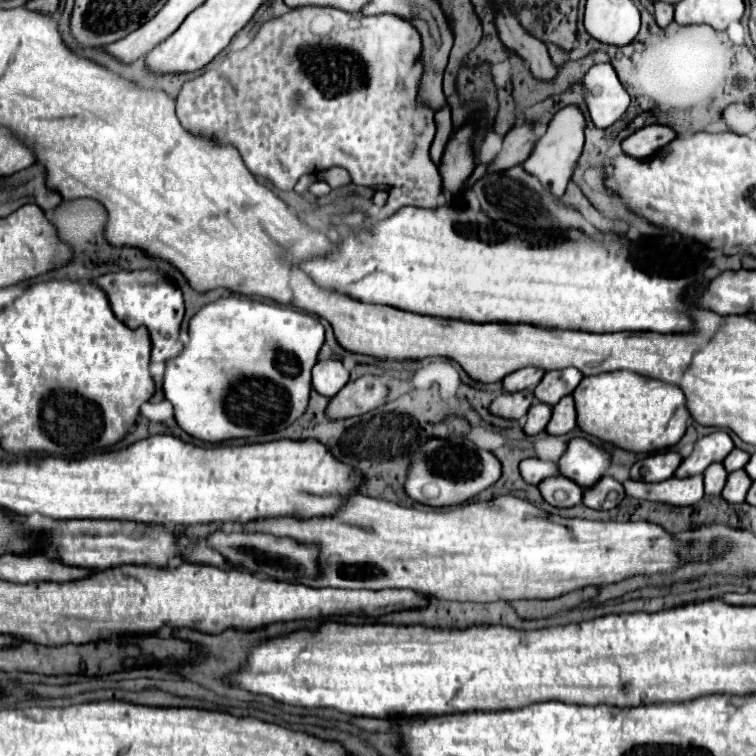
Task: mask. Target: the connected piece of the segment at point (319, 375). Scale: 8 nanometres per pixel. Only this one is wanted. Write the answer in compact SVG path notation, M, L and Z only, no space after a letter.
M330 360L328 364L318 362L312 370L312 386L322 396L336 396L348 384L348 370L342 366L340 360Z

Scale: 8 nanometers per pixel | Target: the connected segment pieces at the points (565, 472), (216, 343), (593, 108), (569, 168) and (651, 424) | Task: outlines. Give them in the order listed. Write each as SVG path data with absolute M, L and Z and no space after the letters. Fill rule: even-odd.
M572 438L566 452L558 460L560 474L574 480L582 488L594 486L610 466L610 456L590 444L586 438Z
M230 296L230 298L220 298L212 304L206 304L200 312L194 314L194 318L190 320L190 344L182 350L180 356L172 358L166 362L166 372L164 372L164 396L166 400L172 402L174 406L174 416L178 426L190 434L196 440L202 442L210 442L210 444L218 444L224 440L232 440L232 438L252 438L252 436L260 436L266 432L276 432L276 430L284 430L290 424L294 424L306 410L308 406L308 398L310 398L310 370L316 364L318 352L324 344L324 326L318 322L316 316L310 316L306 312L300 310L292 310L288 306L280 306L280 304L266 304L266 302L258 302L258 300L250 300L244 296Z
M610 64L592 66L582 80L586 88L586 106L596 128L608 128L630 106L630 96L620 84Z
M566 106L552 118L546 134L538 140L534 152L522 166L526 172L536 176L554 196L560 198L574 174L576 162L582 154L582 146L584 146L584 116L578 106Z
M608 372L584 378L572 392L576 422L582 432L628 452L654 452L674 446L686 432L686 398L678 386L664 384L634 372Z

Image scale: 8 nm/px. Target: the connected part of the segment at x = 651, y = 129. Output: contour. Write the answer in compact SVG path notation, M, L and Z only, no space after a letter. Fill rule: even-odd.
M644 126L632 136L622 140L622 150L632 158L648 158L662 150L676 138L674 130L668 126Z

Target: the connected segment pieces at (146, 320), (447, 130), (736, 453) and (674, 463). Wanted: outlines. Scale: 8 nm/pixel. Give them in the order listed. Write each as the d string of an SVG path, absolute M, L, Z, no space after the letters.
M136 270L136 272L112 272L104 274L96 280L96 286L104 290L104 294L110 300L110 306L114 310L114 316L126 324L128 328L138 328L146 326L148 332L156 328L156 324L176 324L180 328L182 318L184 318L184 300L182 292L172 286L160 272L156 270Z
M450 106L442 108L436 112L436 126L438 126L438 132L436 132L436 138L432 142L432 148L430 148L430 156L436 164L440 164L440 158L442 158L442 152L444 152L444 146L446 142L450 140L452 136L452 120L450 120Z
M734 448L734 450L724 458L722 464L724 464L724 468L726 468L728 472L734 472L734 470L744 468L746 462L748 462L748 458L750 458L748 452L744 452L744 450L740 450L740 448Z
M672 450L642 458L630 468L630 478L632 480L644 480L644 482L668 480L674 474L674 470L680 466L680 460L682 458Z

